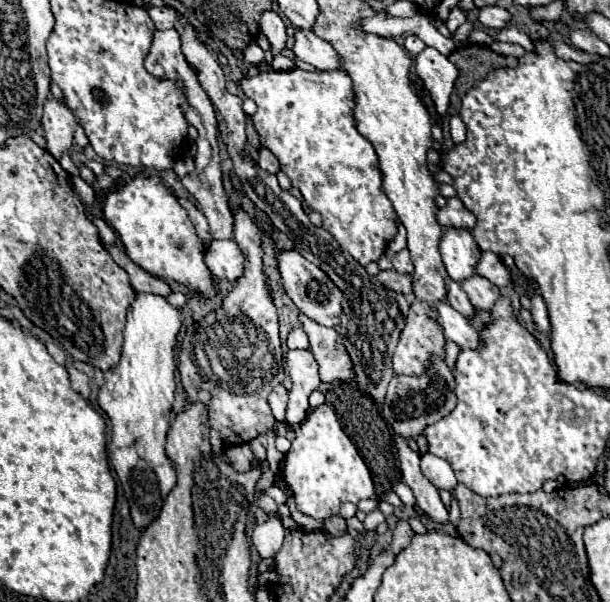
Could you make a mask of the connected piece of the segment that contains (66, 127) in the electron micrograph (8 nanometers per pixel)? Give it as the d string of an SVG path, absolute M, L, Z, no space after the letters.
M51 98L45 104L41 124L45 130L45 138L47 138L47 150L59 160L61 154L67 152L72 146L77 120L65 104L59 104L57 100Z

